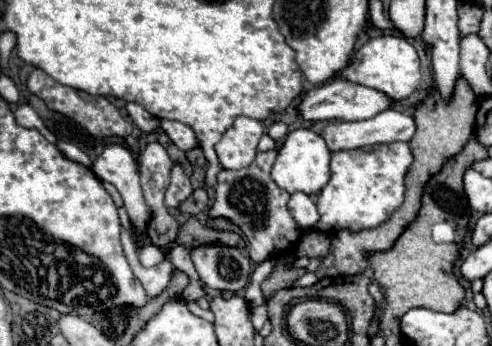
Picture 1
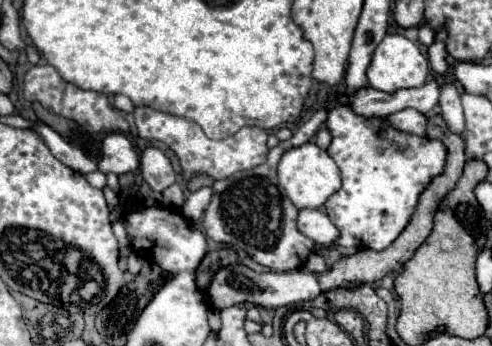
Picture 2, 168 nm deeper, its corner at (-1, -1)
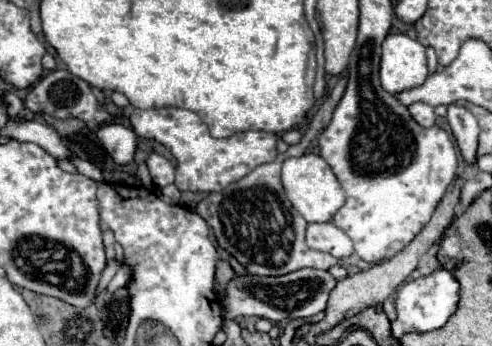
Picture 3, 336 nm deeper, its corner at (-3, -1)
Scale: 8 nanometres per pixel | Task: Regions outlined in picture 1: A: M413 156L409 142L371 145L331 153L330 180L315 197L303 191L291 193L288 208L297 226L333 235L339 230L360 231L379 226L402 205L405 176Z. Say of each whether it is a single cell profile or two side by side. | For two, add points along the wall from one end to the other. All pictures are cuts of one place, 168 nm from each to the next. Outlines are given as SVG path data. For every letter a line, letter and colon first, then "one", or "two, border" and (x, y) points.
A: two, border (314, 197), (315, 207), (318, 212), (318, 218), (314, 224), (315, 227)

